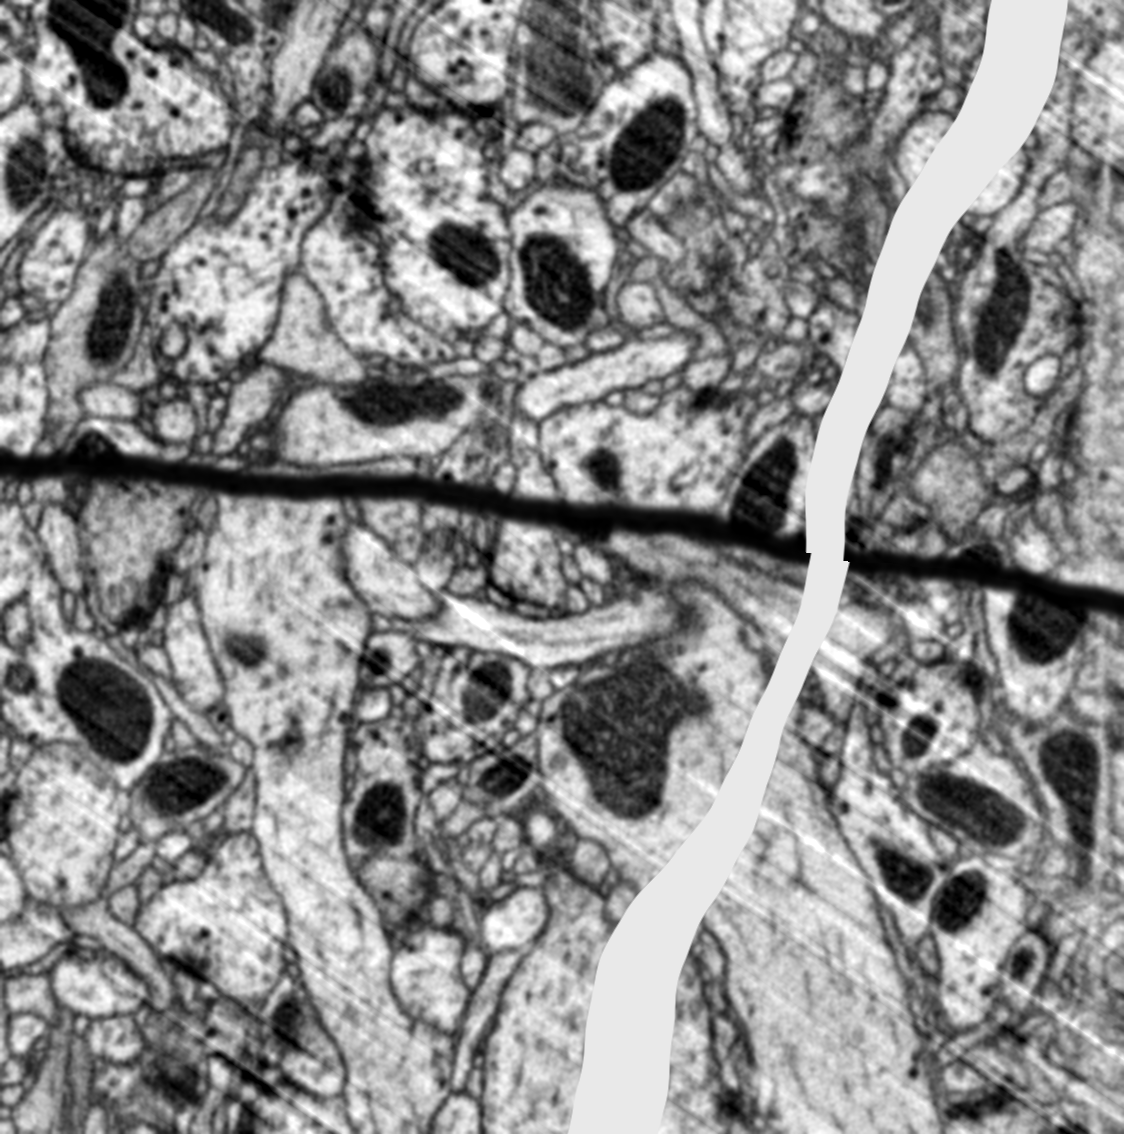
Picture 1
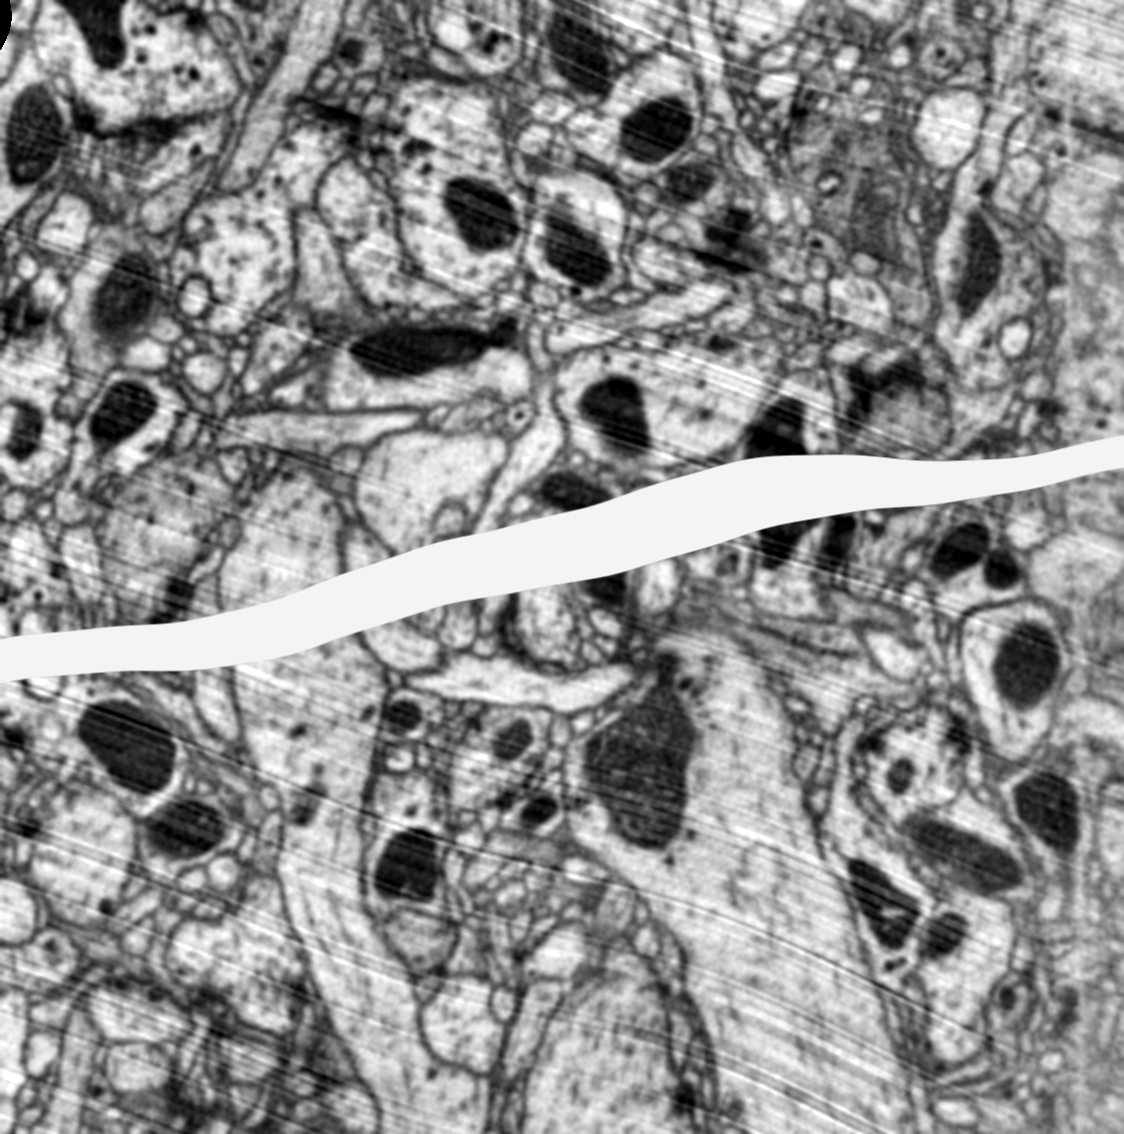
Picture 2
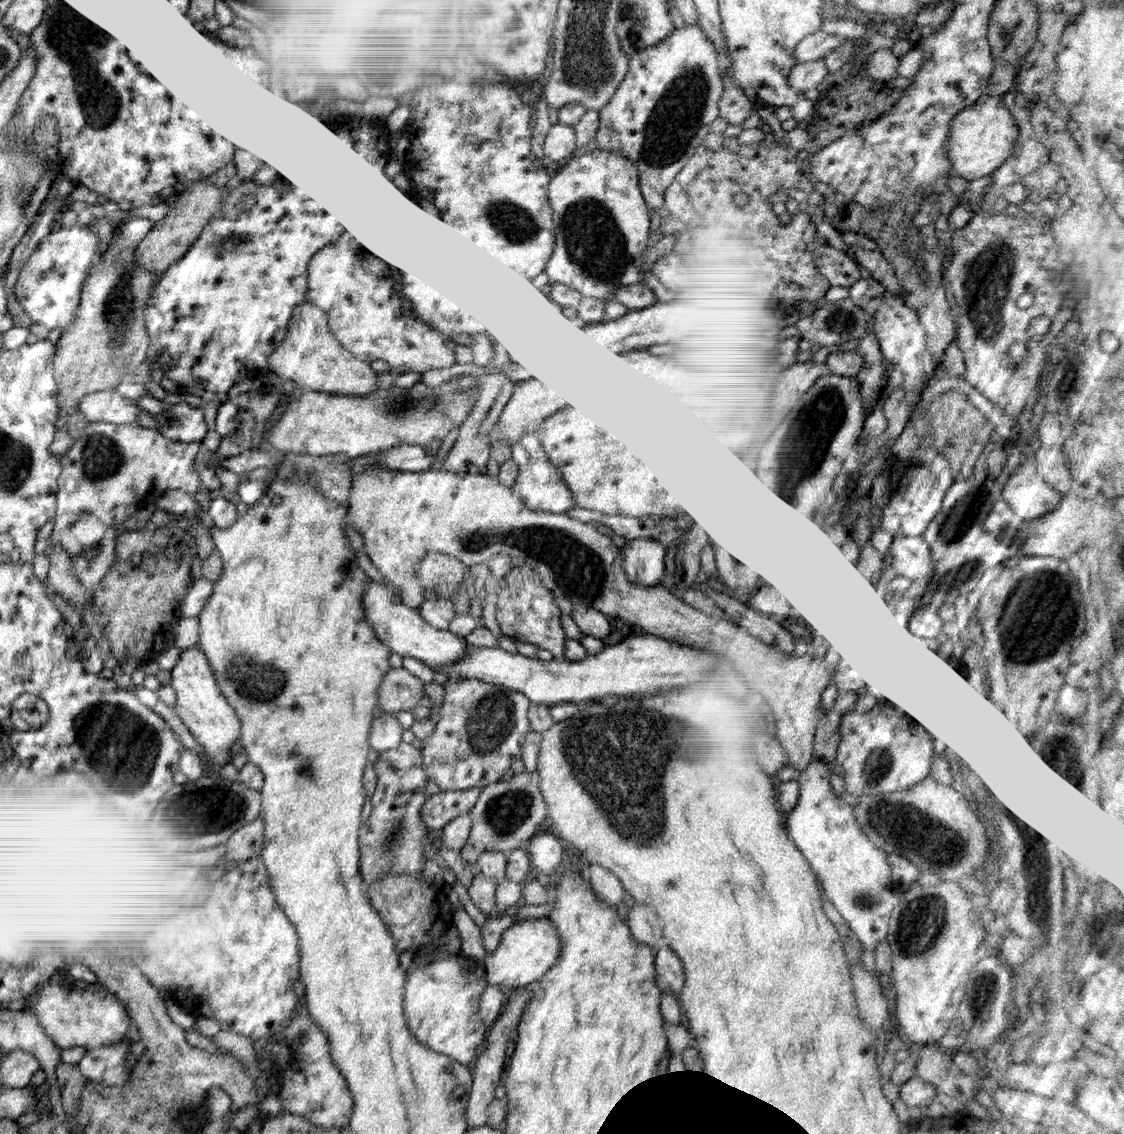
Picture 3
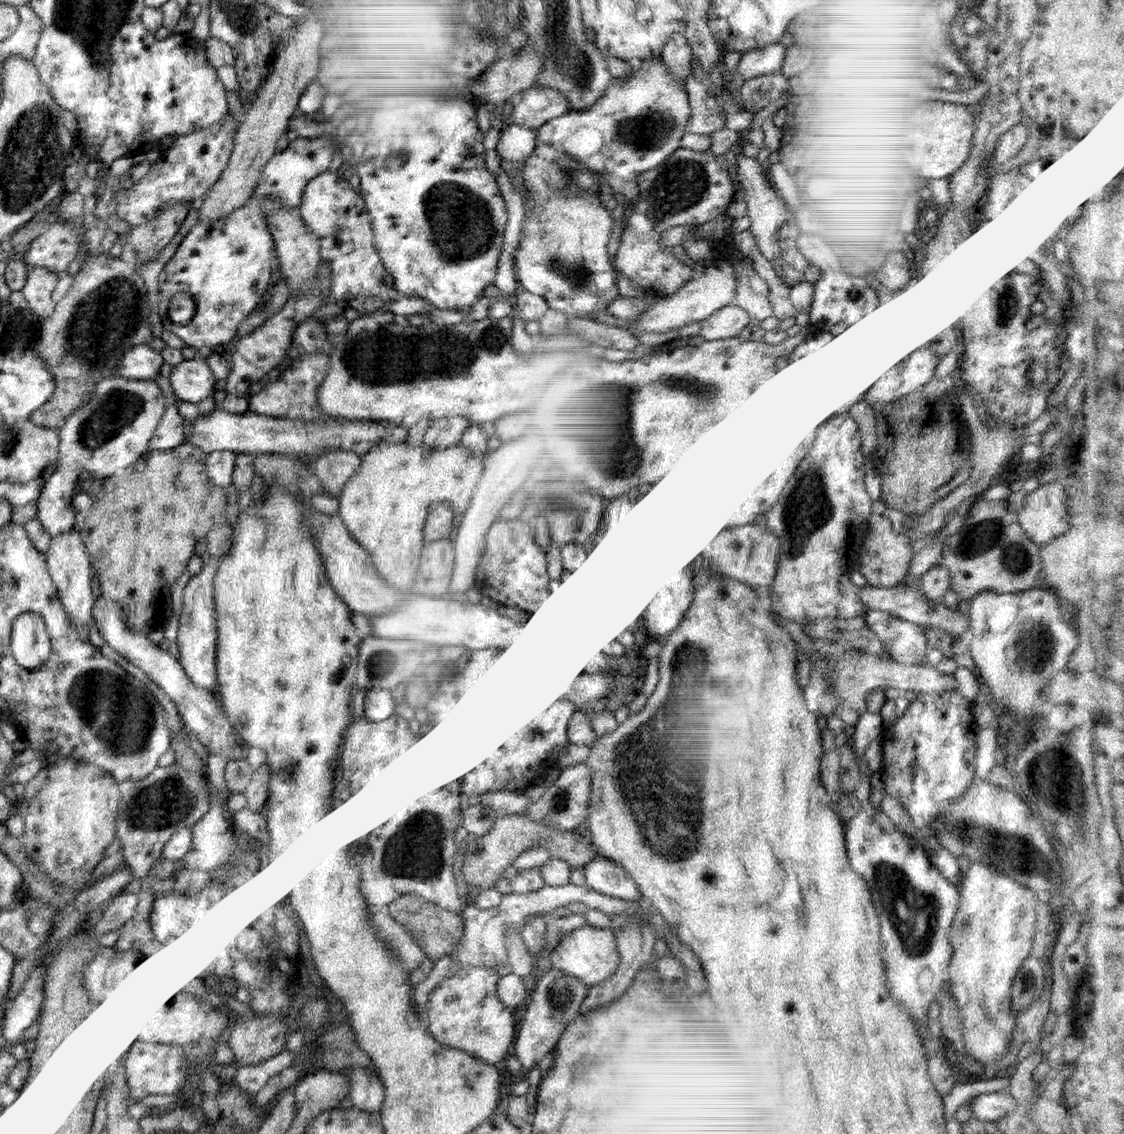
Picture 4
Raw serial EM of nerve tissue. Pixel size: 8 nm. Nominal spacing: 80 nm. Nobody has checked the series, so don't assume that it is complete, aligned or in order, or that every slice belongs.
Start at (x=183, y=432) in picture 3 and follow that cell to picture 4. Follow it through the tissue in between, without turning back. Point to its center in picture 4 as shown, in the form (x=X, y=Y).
(x=192, y=380)

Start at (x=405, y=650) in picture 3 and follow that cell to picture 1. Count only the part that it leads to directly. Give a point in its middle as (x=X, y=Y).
(x=385, y=587)

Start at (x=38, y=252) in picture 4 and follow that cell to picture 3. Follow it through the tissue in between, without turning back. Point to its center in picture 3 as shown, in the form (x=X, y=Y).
(x=49, y=286)

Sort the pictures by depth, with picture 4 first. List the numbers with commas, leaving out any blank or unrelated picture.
4, 2, 1, 3

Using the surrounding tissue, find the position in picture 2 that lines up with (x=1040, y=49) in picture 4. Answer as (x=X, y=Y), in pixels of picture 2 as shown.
(x=1049, y=34)

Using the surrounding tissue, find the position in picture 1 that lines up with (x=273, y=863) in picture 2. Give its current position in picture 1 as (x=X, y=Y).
(x=250, y=819)

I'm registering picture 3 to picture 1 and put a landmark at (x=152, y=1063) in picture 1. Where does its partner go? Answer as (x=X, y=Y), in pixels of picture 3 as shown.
(x=150, y=1095)

